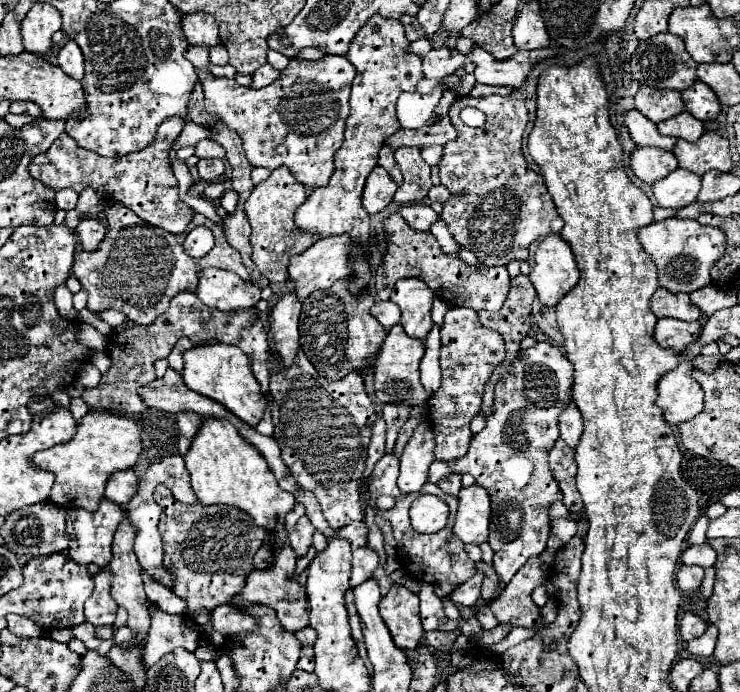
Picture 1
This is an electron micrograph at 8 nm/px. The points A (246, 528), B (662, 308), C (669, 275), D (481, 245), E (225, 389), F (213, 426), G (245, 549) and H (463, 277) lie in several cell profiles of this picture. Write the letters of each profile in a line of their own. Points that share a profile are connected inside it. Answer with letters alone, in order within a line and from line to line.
A G
B
C
D
E
F
H

